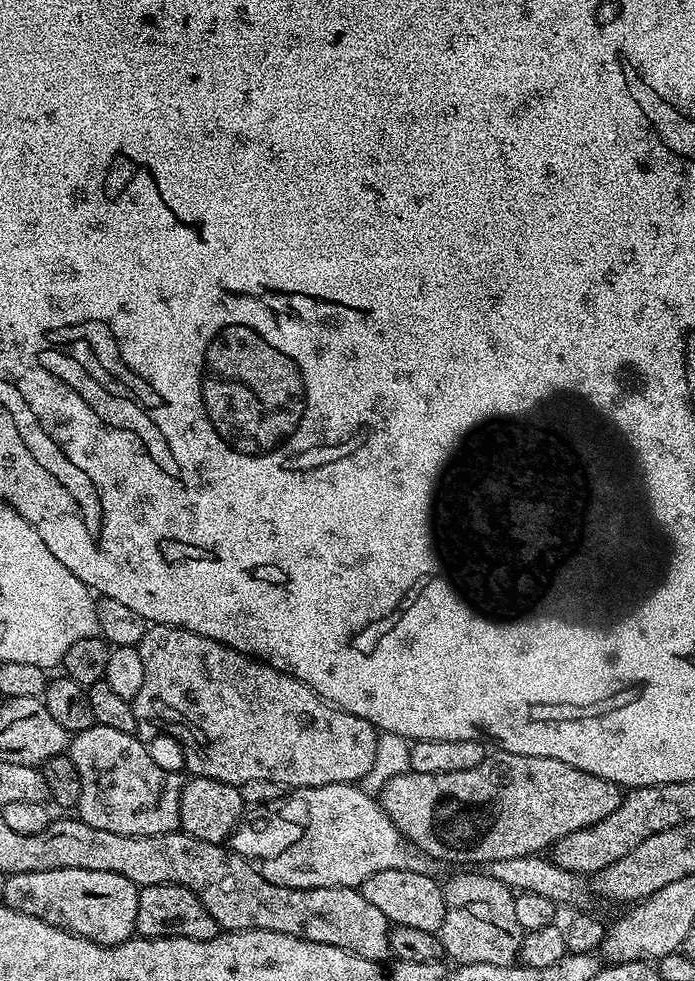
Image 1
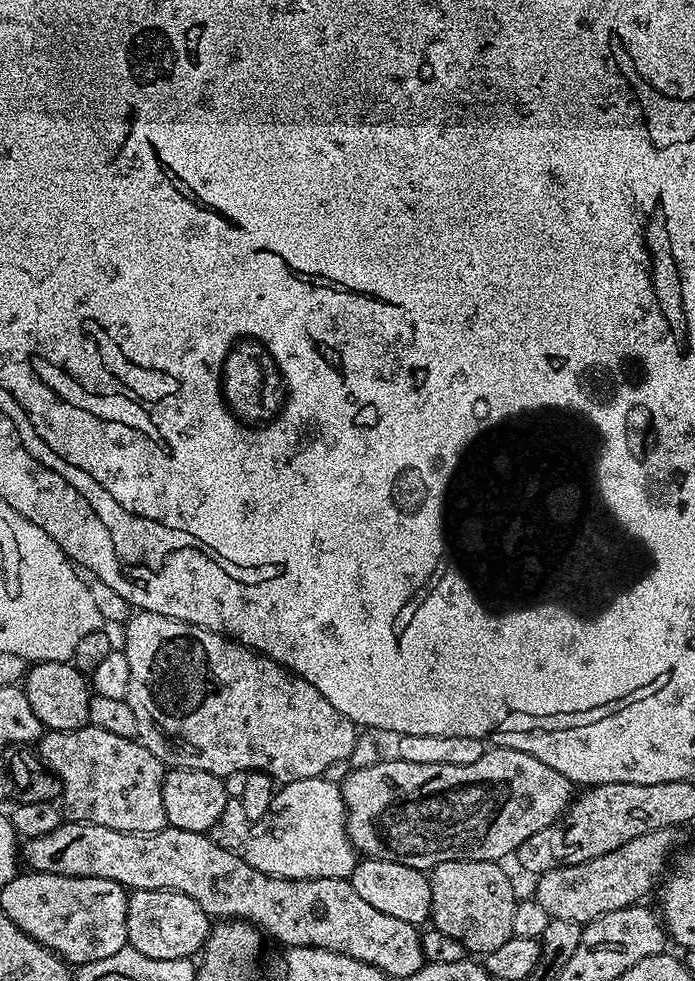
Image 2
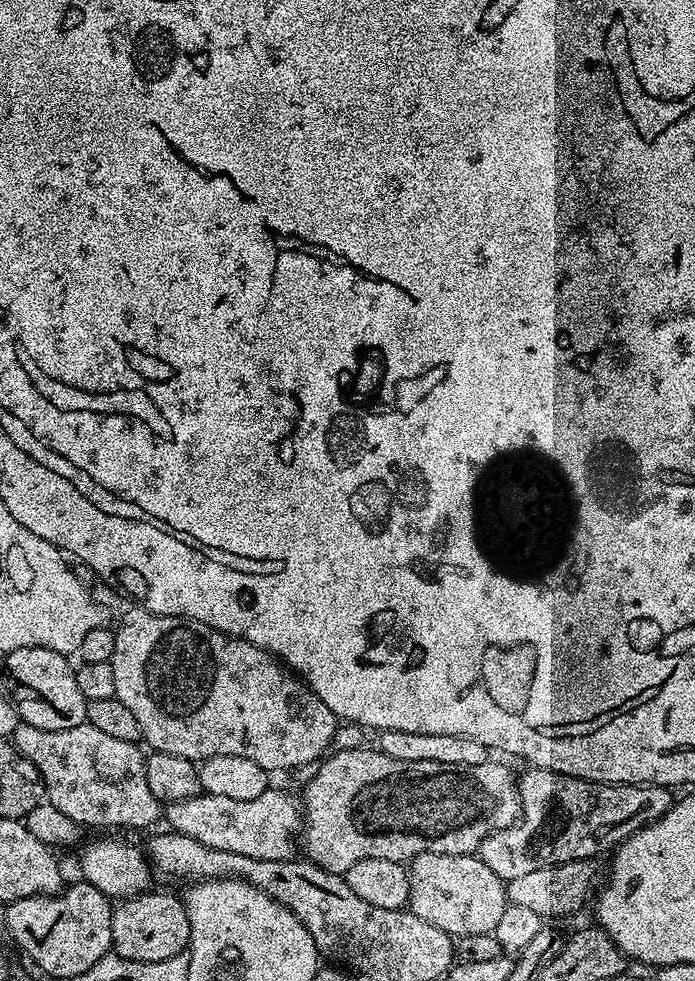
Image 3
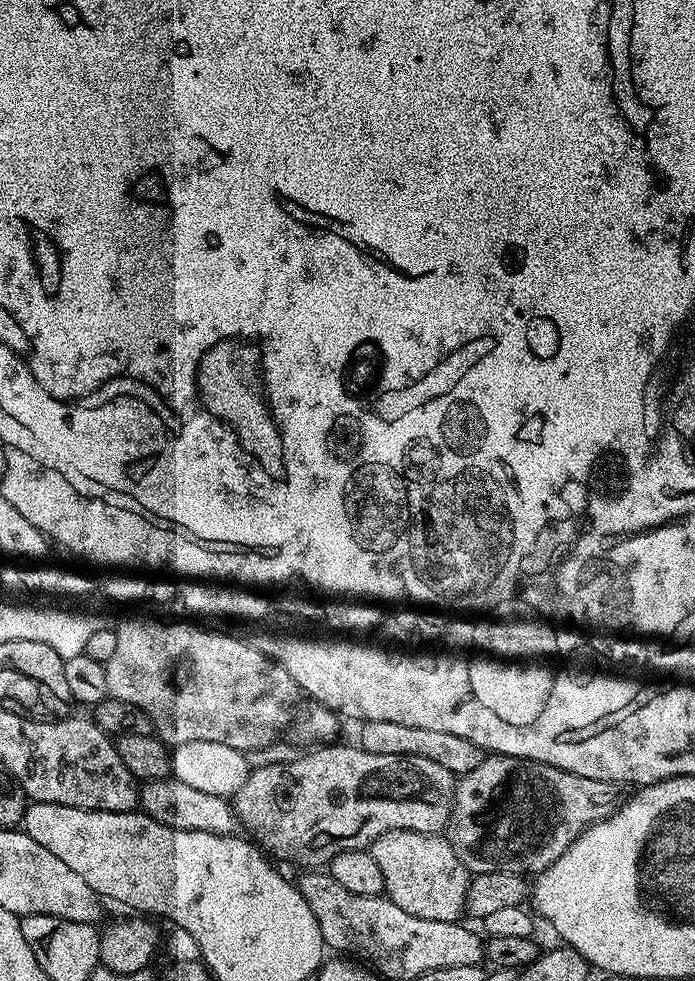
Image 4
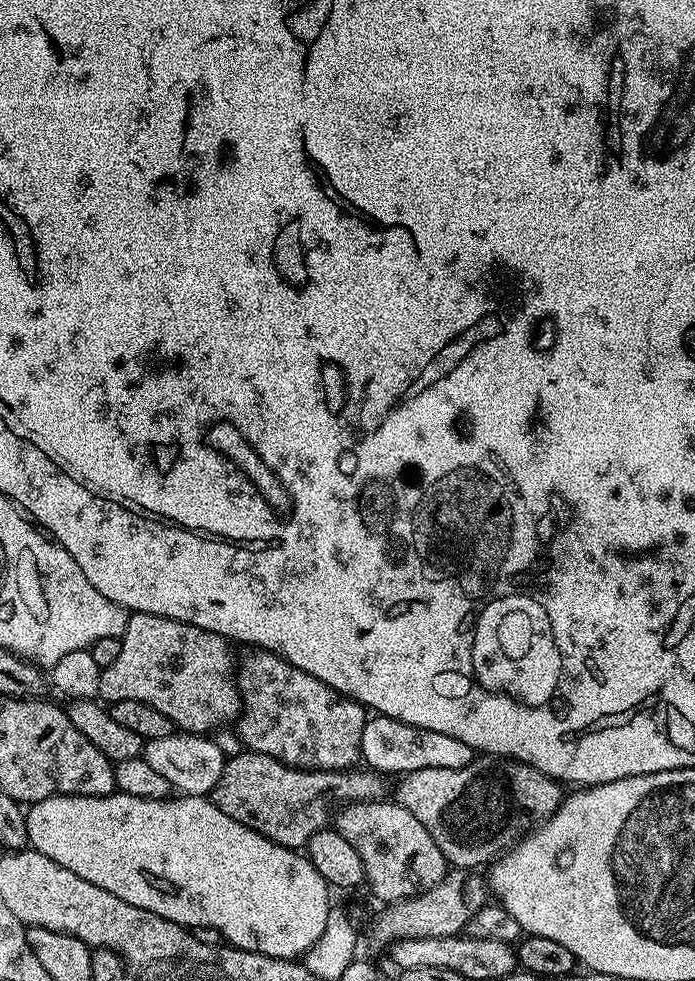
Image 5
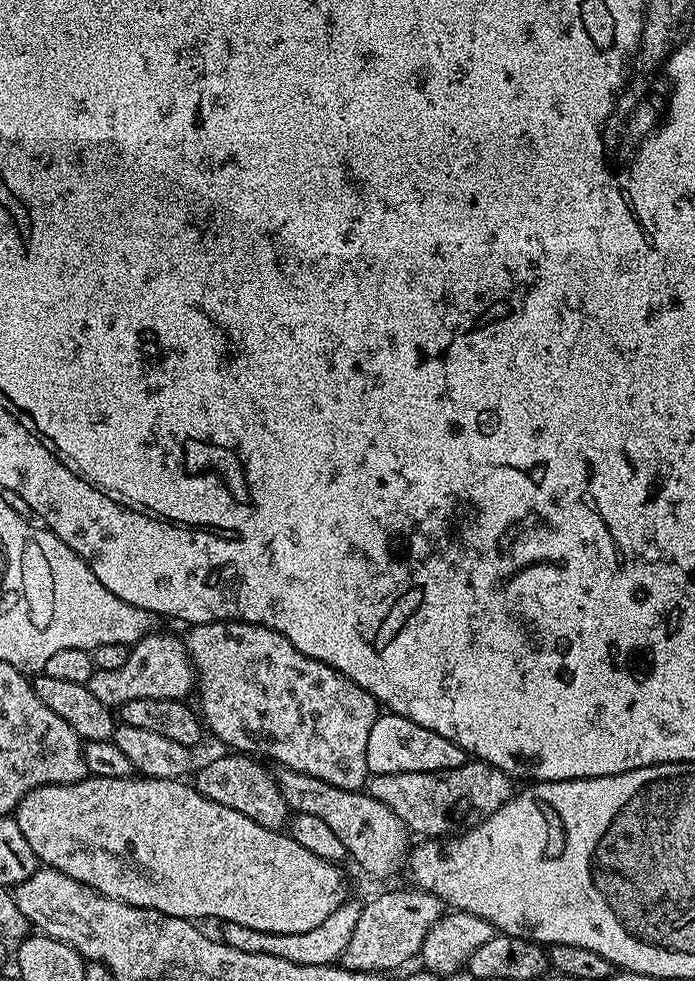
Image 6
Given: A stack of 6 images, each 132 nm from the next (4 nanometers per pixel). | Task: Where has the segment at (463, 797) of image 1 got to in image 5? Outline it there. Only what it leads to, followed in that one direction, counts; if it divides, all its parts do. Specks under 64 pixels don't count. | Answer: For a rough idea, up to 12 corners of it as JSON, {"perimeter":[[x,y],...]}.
{"perimeter":[[244,750],[210,793],[300,850],[345,804],[385,799],[375,770],[312,772]]}

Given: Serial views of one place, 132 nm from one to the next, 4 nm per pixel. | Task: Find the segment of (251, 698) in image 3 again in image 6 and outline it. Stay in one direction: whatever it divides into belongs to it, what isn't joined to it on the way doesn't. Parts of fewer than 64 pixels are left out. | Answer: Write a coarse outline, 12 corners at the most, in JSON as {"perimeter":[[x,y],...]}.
{"perimeter":[[143,636],[87,685],[116,710],[134,698],[187,701],[197,683],[183,639]]}

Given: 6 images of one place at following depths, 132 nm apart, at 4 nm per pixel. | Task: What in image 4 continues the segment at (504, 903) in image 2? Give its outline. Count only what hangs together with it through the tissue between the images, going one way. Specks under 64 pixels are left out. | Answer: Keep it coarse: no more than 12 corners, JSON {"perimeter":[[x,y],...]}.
{"perimeter":[[394,830],[370,851],[394,906],[459,921],[468,867],[451,840]]}

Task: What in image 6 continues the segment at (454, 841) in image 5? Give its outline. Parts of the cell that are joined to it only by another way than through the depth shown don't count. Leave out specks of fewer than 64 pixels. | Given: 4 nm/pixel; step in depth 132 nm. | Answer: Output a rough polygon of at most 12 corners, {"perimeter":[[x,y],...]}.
{"perimeter":[[466,762],[373,775],[368,795],[420,838],[475,825],[512,799],[510,777]]}

